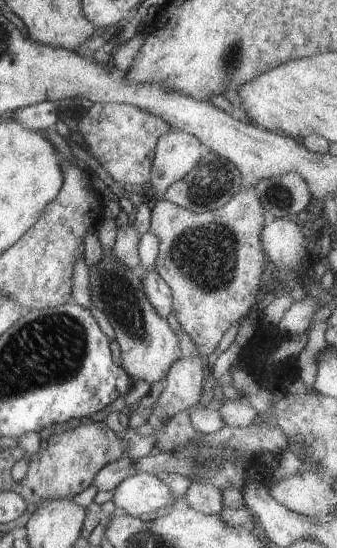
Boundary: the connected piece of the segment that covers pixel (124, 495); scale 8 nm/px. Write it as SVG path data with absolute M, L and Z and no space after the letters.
M148 473L124 477L114 488L111 501L126 514L138 517L169 506L178 506L167 486Z

